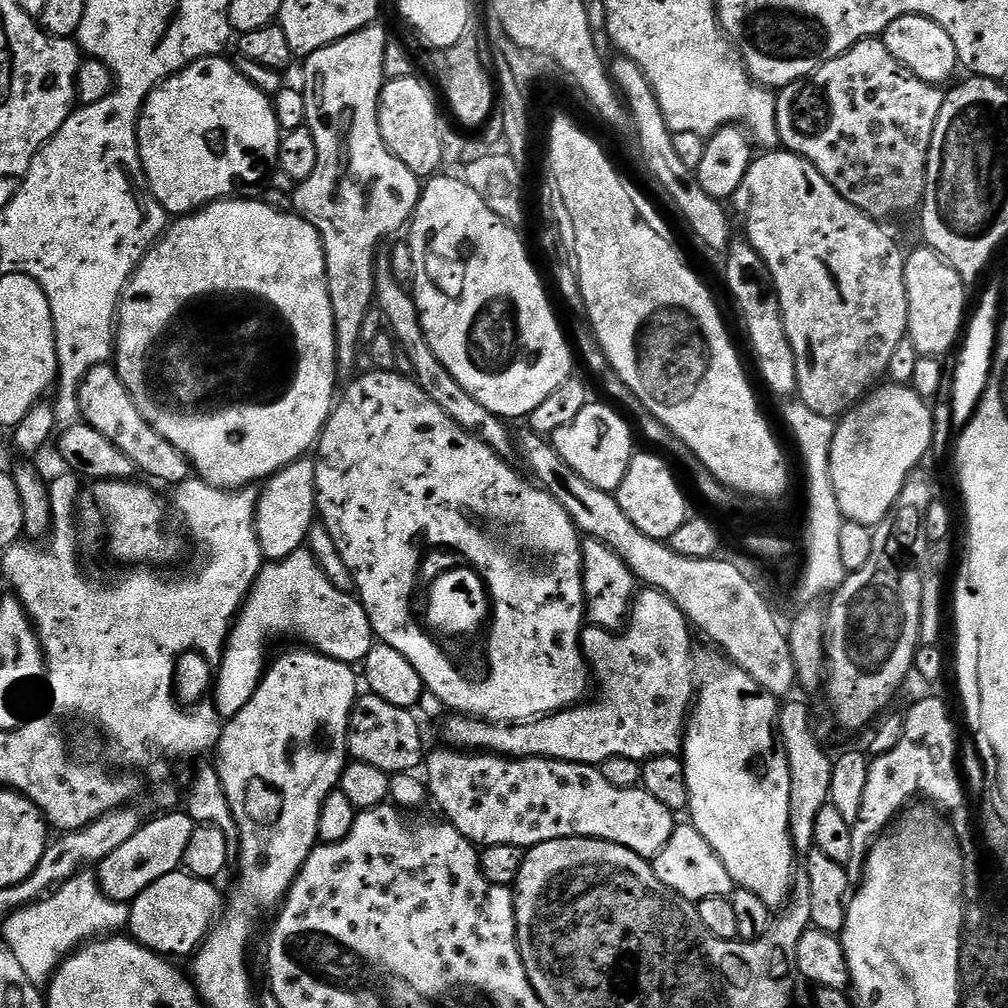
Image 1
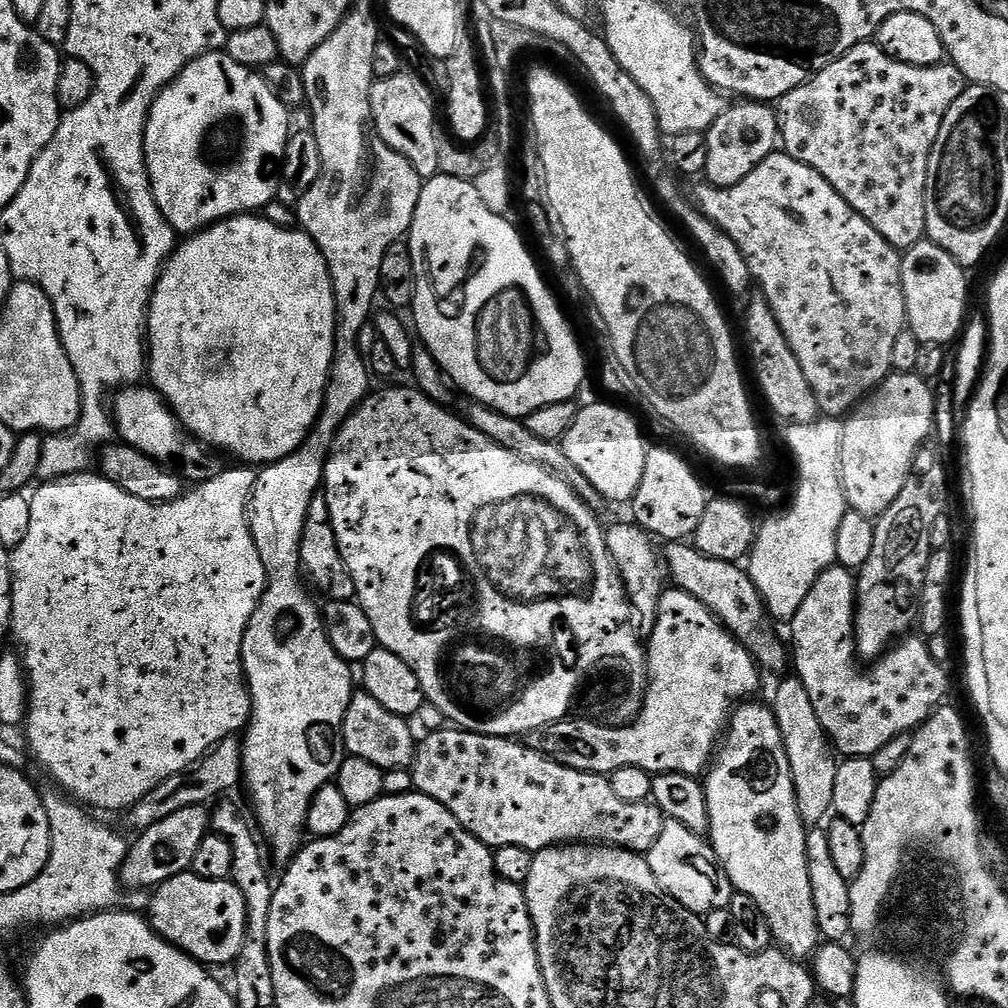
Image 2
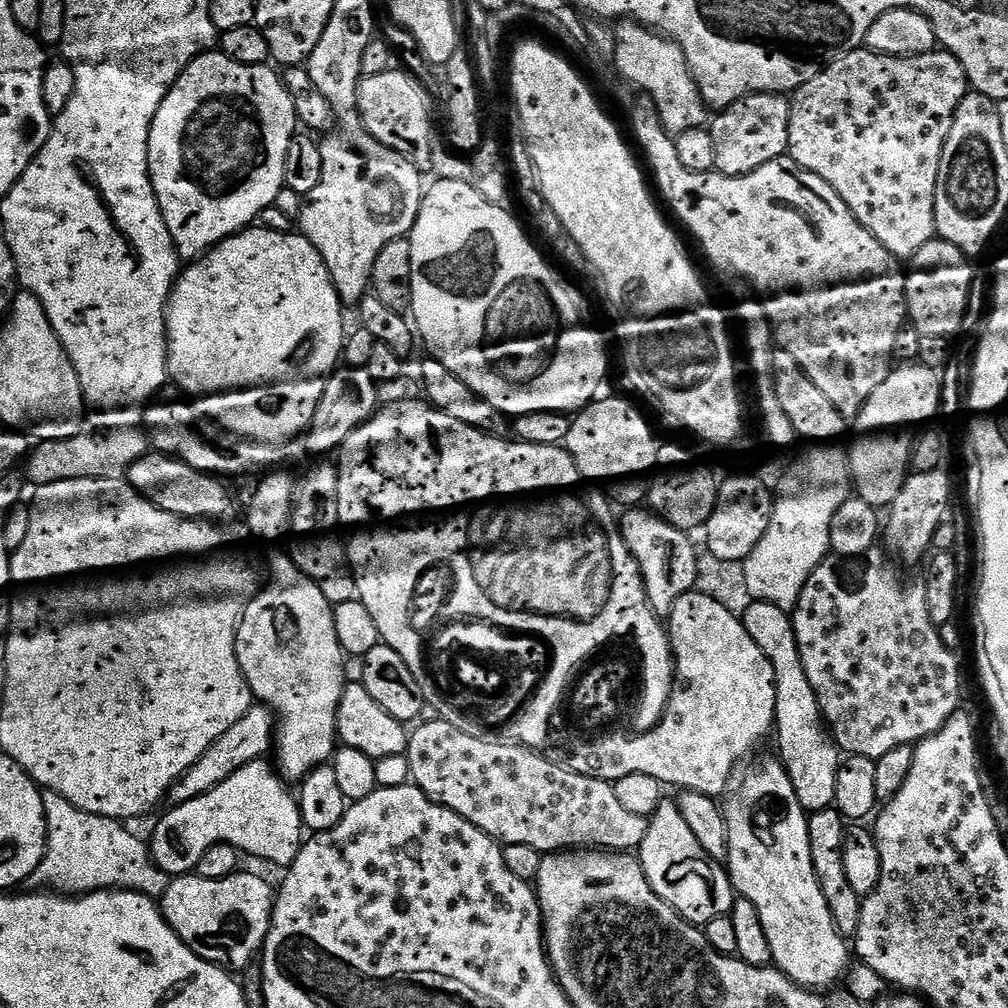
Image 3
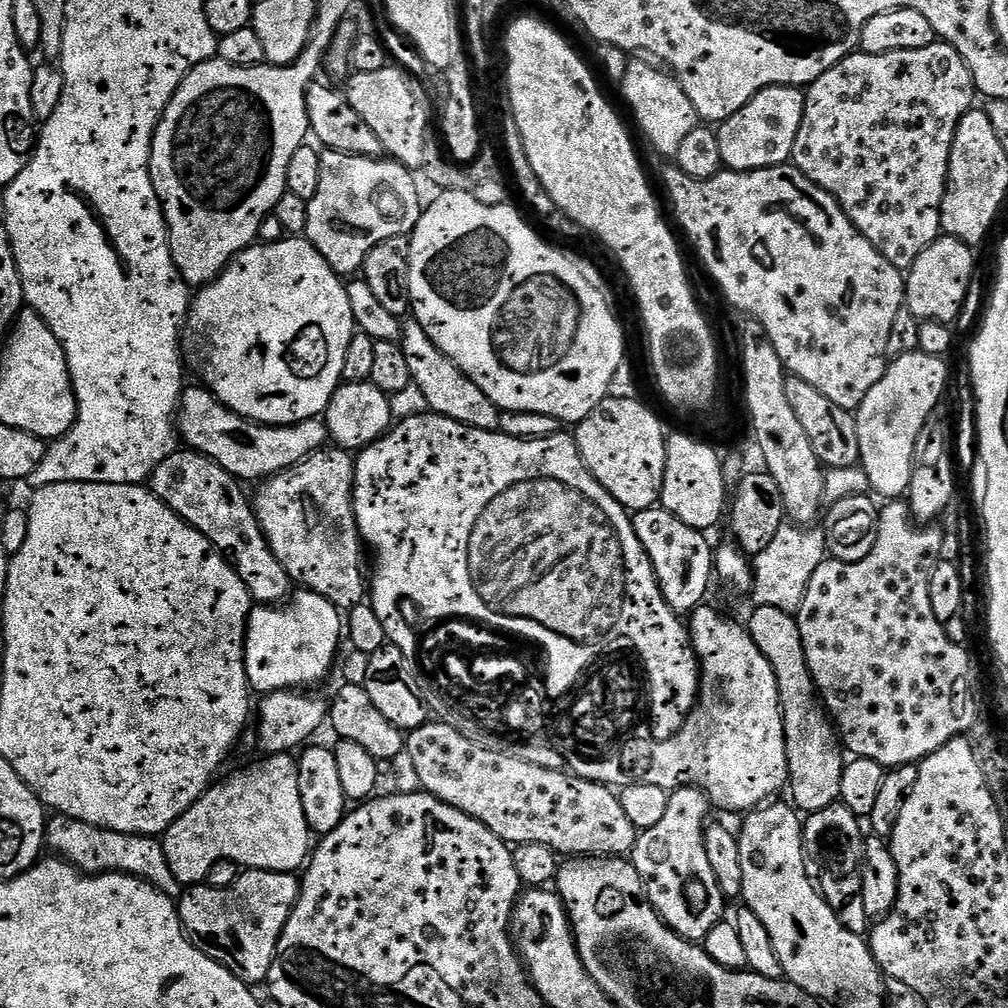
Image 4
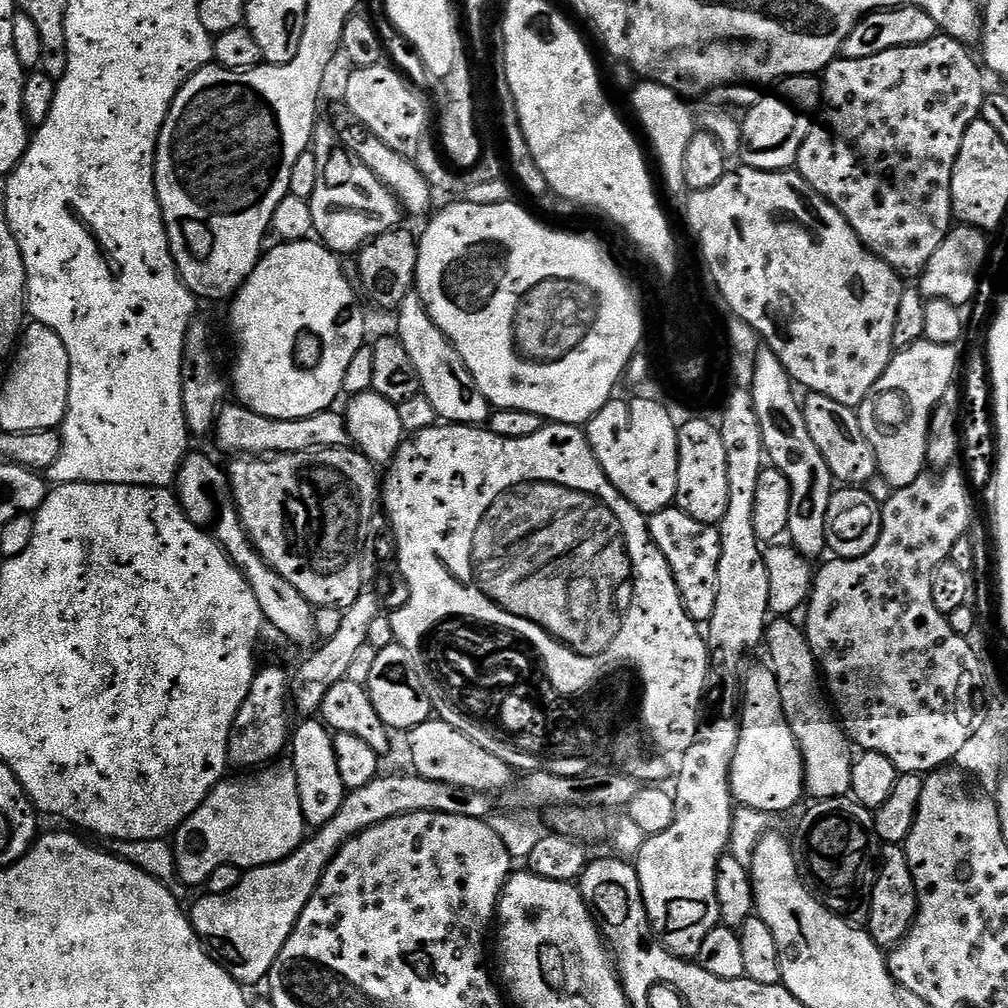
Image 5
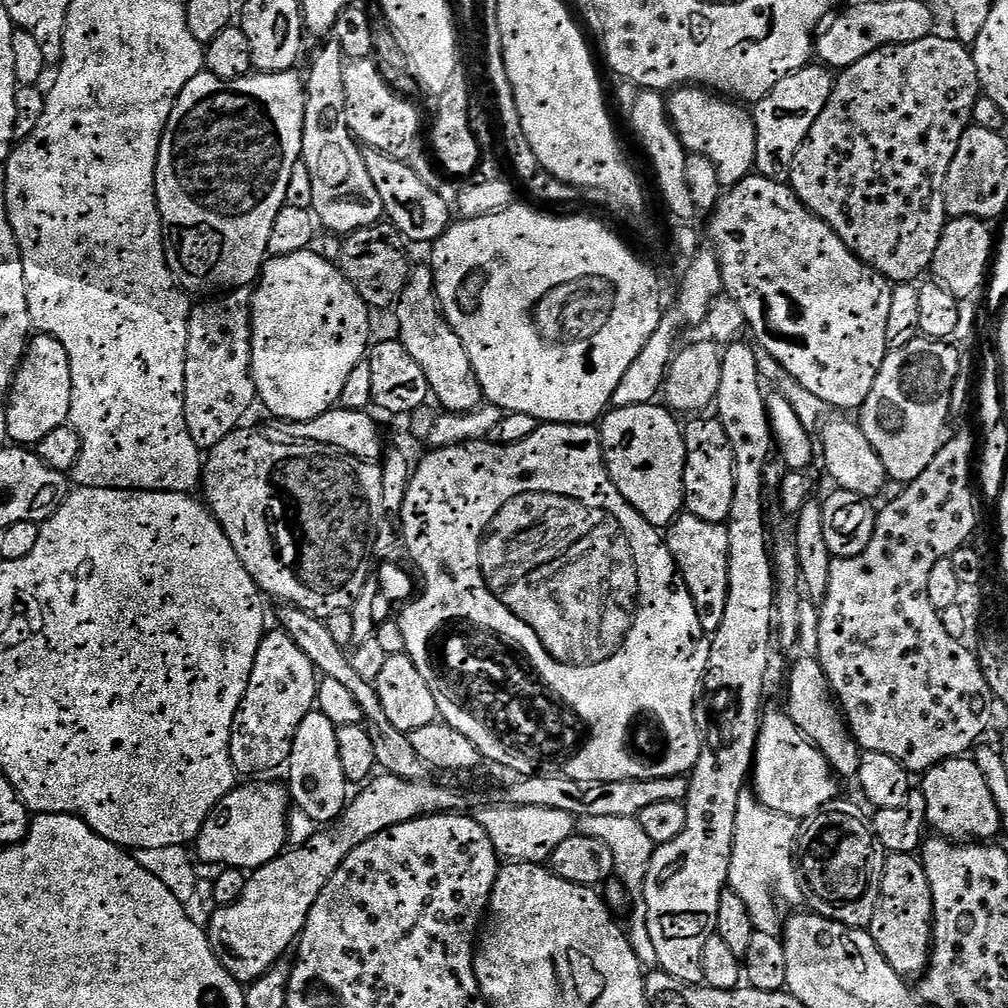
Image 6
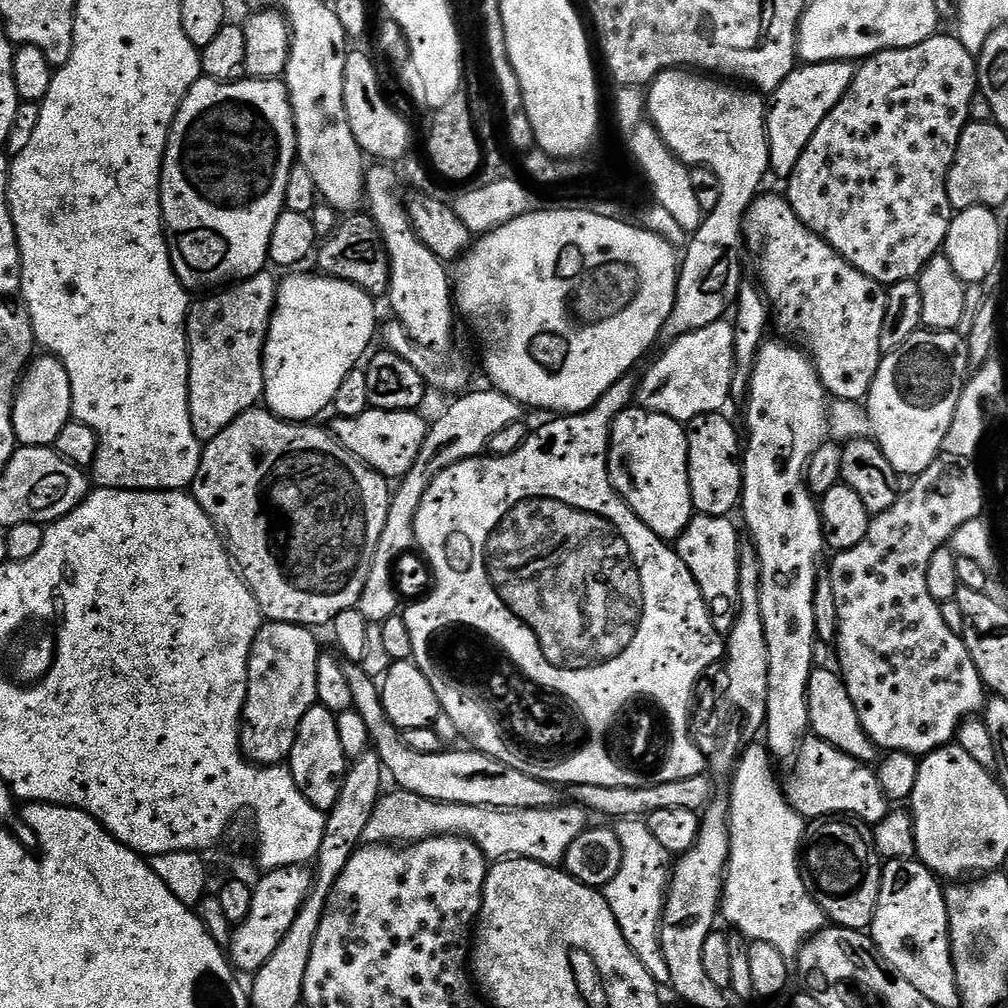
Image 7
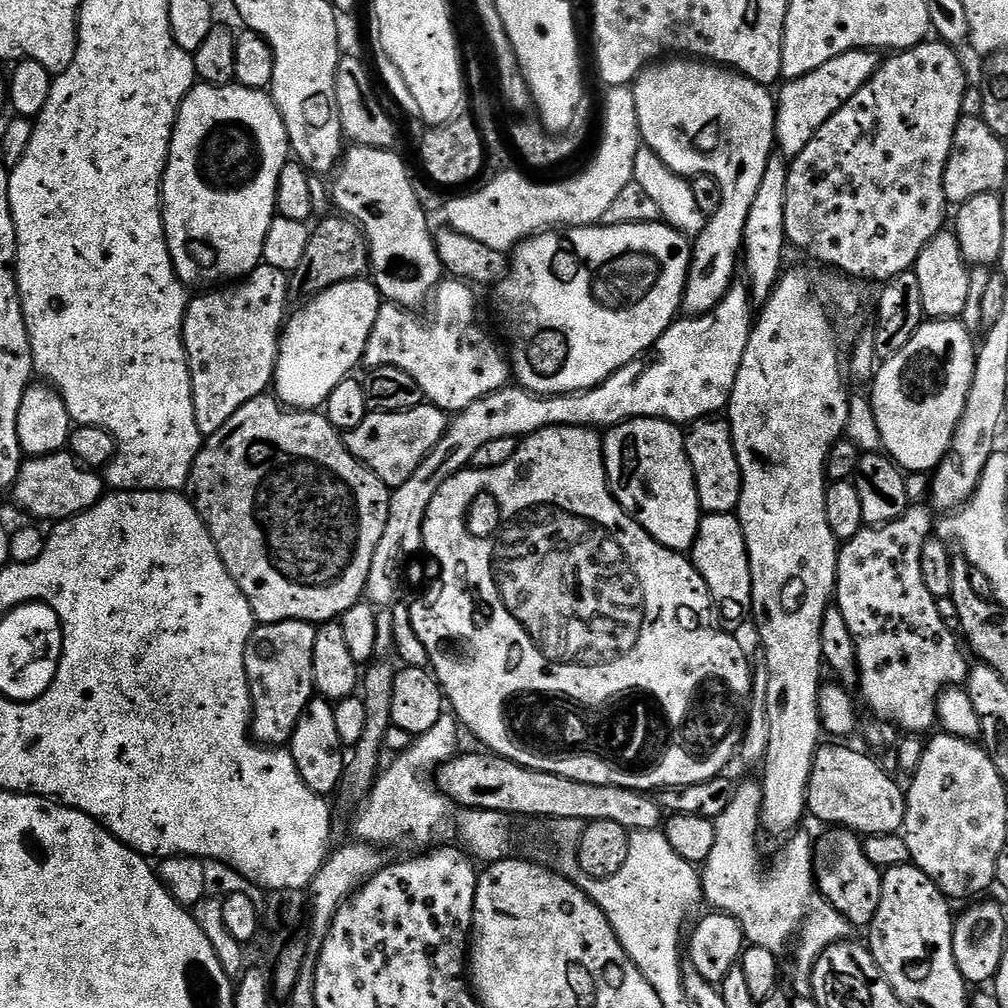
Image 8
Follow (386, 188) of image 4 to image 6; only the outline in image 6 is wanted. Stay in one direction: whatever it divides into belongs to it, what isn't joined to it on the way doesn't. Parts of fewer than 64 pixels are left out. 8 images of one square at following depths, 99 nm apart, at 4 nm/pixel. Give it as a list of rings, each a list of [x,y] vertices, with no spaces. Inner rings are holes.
[[[330,42],[312,60],[312,69],[306,72],[306,99],[304,102],[304,129],[302,130],[302,163],[310,170],[310,182],[314,185],[314,202],[311,209],[319,223],[332,232],[347,234],[356,232],[371,224],[379,224],[385,219],[382,198],[374,190],[374,181],[366,170],[364,153],[352,131],[348,128],[346,106],[346,86],[344,69],[346,57],[336,42]]]

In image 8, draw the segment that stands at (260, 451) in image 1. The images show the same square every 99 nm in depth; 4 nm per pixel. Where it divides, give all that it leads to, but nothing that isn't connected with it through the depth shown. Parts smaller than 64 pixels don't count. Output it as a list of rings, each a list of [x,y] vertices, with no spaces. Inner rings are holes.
[[[361,278],[330,286],[326,291],[311,297],[307,303],[305,308],[298,309],[296,313],[293,311],[287,317],[286,331],[280,338],[280,353],[276,363],[275,395],[281,404],[293,410],[323,409],[324,403],[330,398],[330,390],[334,390],[338,382],[349,379],[356,367],[361,367],[370,330],[374,330],[374,322],[378,322],[382,297],[371,279]]]

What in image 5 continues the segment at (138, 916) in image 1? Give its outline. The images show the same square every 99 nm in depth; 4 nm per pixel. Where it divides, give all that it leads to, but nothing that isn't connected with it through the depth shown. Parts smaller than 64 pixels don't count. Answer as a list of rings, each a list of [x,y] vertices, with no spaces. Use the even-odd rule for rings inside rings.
[[[381,774],[366,782],[366,786],[351,789],[345,795],[338,814],[315,829],[287,858],[264,864],[261,868],[247,869],[230,894],[201,895],[201,900],[190,908],[192,928],[204,951],[223,966],[230,978],[242,986],[256,984],[259,980],[260,983],[267,981],[268,971],[274,966],[278,954],[282,954],[282,946],[286,946],[286,938],[290,938],[302,910],[306,910],[306,902],[310,902],[322,874],[338,850],[353,836],[359,836],[367,828],[395,816],[415,812],[441,812],[482,821],[493,815],[493,797],[489,793],[466,790],[444,782],[430,782],[430,778],[415,774],[407,775]]]

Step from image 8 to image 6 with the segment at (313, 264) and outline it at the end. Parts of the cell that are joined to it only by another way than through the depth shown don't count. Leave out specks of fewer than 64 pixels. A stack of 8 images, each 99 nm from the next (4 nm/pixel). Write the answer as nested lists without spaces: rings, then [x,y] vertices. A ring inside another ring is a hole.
[[[387,222],[371,224],[359,228],[356,232],[347,233],[340,244],[340,273],[358,290],[358,294],[368,304],[369,309],[395,309],[400,300],[402,290],[406,290],[406,282],[410,275],[408,252],[400,231]]]

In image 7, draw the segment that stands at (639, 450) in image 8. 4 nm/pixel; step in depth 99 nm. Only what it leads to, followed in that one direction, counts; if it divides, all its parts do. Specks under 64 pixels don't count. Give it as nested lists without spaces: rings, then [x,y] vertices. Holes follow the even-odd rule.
[[[633,406],[618,414],[612,421],[612,437],[608,443],[608,473],[616,492],[630,506],[630,510],[643,524],[665,542],[675,542],[692,520],[694,509],[690,498],[688,477],[688,434],[685,425],[666,414],[647,412]]]

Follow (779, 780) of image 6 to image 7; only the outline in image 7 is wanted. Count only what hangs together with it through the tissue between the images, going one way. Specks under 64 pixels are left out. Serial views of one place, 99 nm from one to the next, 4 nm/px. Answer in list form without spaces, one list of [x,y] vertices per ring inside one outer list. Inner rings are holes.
[[[809,735],[800,741],[800,748],[795,752],[792,766],[788,786],[786,782],[786,797],[797,814],[809,821],[816,822],[821,818],[855,818],[869,826],[875,826],[890,811],[890,801],[882,790],[875,771],[861,760],[850,758],[850,754],[842,754],[842,750],[830,746],[830,742],[820,740],[817,736]]]

